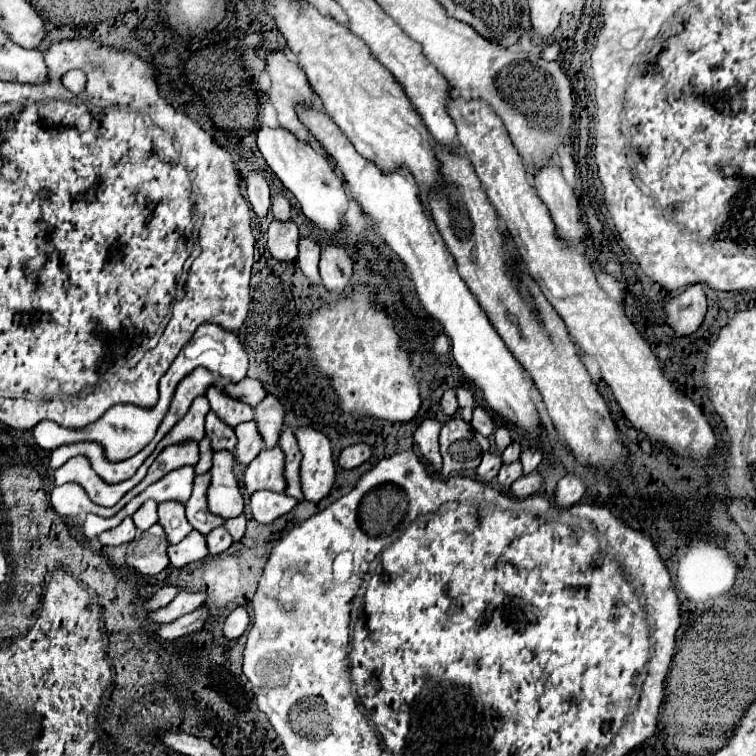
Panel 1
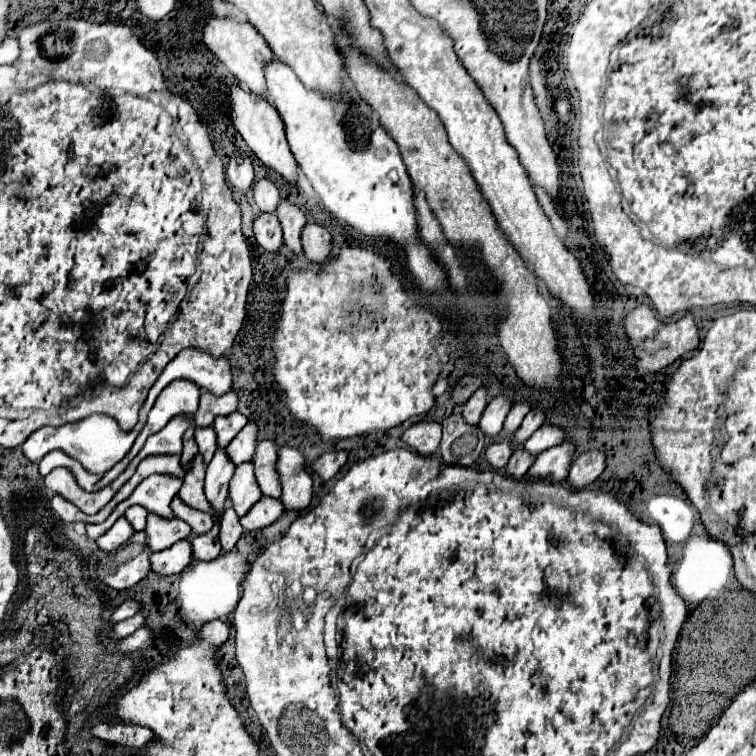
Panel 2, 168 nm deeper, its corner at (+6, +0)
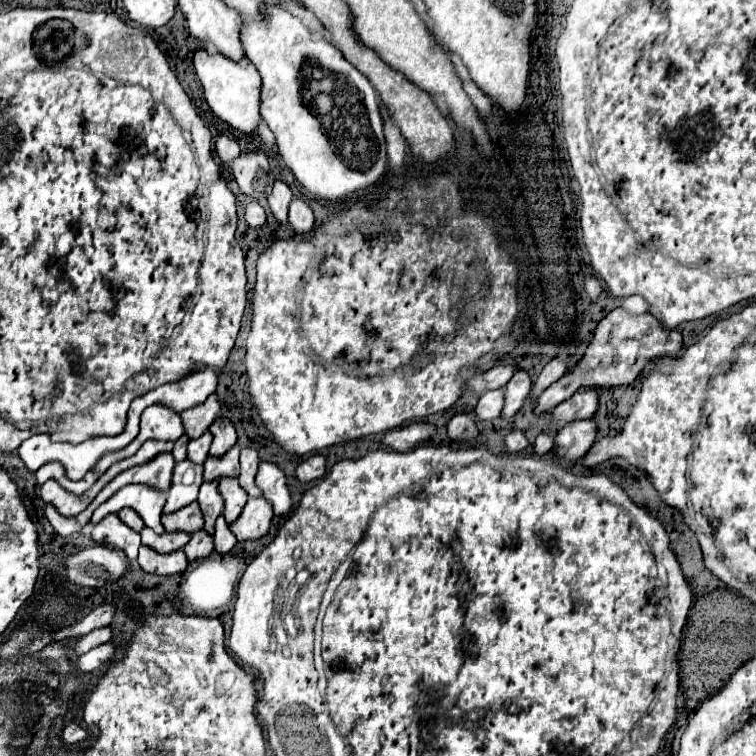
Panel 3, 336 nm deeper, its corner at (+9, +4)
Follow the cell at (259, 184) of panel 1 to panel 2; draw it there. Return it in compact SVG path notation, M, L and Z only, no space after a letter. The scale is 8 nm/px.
M230 157L230 163L226 167L226 177L232 183L234 189L238 189L240 193L248 193L252 189L254 183L254 171L252 171L252 163L250 159L242 159L242 157Z

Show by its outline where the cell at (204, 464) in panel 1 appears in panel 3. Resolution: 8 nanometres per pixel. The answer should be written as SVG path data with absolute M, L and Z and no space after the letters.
M181 435L181 437L175 441L175 449L173 449L175 461L183 461L183 459L187 457L187 443L189 443L189 437L187 437L187 435Z

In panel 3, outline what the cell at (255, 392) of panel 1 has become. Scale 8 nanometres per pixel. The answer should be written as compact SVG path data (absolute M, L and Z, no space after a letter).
M211 395L205 403L187 409L181 413L181 421L185 425L185 435L189 439L197 439L203 435L203 431L207 431L211 427L211 423L215 421L219 413L219 401L217 395Z

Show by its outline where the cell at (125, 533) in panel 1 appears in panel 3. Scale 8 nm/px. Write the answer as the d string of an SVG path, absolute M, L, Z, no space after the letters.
M107 515L103 521L99 521L91 531L91 539L105 547L121 549L125 557L129 557L129 561L135 561L137 549L141 547L139 533L123 525L123 521L117 515Z

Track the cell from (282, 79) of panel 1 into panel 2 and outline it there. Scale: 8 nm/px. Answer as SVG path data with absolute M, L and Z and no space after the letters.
M212 17L206 21L202 33L204 33L204 43L208 45L208 49L228 67L228 71L236 77L236 81L244 89L248 89L260 97L268 97L264 69L270 61L274 61L274 53L266 45L264 37L250 23L238 21L236 17L224 17L224 19Z

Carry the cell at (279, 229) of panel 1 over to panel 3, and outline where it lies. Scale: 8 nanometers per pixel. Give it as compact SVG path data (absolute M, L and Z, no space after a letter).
M251 201L247 207L245 207L245 221L249 227L257 229L257 227L263 227L265 225L265 209L257 203L257 201Z

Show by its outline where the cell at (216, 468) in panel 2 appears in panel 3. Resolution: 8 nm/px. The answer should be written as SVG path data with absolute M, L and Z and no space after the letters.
M217 481L203 483L203 485L201 485L197 503L199 503L201 513L203 513L203 519L205 519L203 529L205 529L207 533L211 533L217 517L223 513L223 497L221 497L219 491L217 491Z

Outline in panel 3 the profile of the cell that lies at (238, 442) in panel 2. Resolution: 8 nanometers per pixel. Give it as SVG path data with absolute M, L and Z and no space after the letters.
M231 447L223 457L207 457L203 463L203 481L217 481L219 477L237 477L239 473L239 447Z

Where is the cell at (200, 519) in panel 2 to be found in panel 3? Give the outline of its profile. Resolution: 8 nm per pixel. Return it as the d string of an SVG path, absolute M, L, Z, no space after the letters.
M193 501L191 505L187 505L187 507L183 507L183 509L175 511L175 513L163 515L161 521L163 521L165 531L195 533L195 531L203 529L203 515L201 515L201 509L199 509L197 501Z

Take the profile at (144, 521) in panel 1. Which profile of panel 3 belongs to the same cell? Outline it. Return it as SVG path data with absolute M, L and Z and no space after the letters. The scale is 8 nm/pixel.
M121 509L117 515L119 515L119 519L121 519L127 527L131 527L133 531L139 533L139 531L143 529L143 519L141 519L133 509Z

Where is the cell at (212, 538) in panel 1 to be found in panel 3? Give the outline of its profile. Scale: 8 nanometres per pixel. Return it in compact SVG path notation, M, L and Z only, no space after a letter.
M197 531L191 535L191 541L183 547L185 555L189 561L197 561L197 559L205 559L213 553L213 541L211 541L211 535L209 533L203 533L203 531Z

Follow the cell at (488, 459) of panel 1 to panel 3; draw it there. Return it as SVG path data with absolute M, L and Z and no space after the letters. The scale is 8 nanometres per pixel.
M511 431L505 437L505 447L507 447L507 453L519 453L519 451L529 447L529 441L527 441L523 431Z

